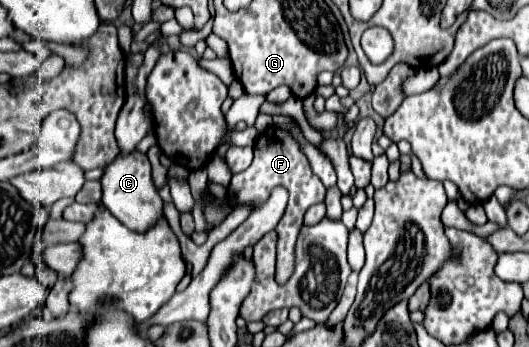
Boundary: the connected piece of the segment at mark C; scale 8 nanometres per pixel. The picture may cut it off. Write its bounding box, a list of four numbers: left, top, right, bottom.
[101,152,165,232]

